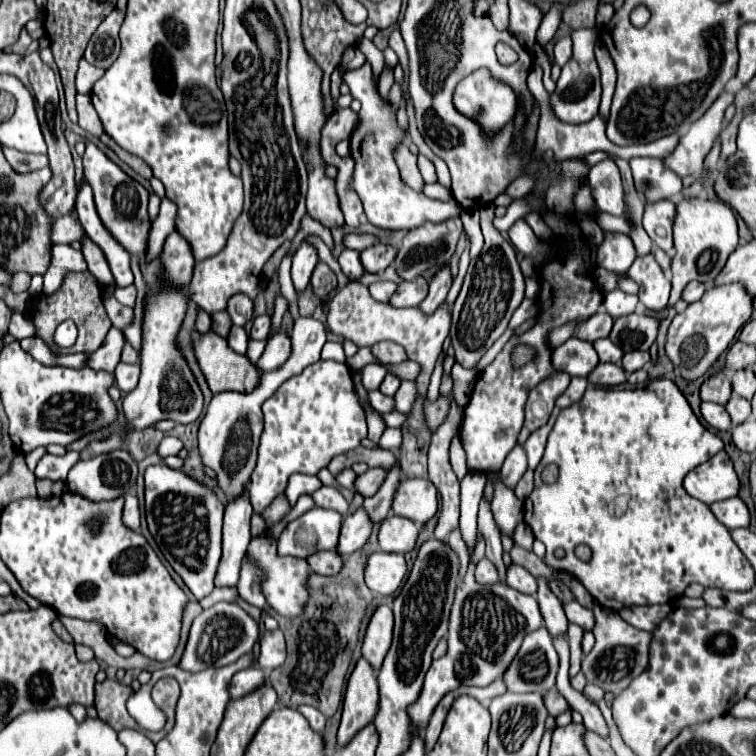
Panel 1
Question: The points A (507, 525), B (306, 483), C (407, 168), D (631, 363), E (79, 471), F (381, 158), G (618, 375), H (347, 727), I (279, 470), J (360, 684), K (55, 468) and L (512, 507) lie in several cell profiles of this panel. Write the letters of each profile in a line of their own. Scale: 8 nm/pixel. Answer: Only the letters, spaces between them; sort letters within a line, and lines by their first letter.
A L
B
C
D
E
F
G
H J
I
K

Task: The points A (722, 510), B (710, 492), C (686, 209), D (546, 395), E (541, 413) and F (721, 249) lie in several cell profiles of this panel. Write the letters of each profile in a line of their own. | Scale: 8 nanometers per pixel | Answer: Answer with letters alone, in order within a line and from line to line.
A
B
C F
D E

